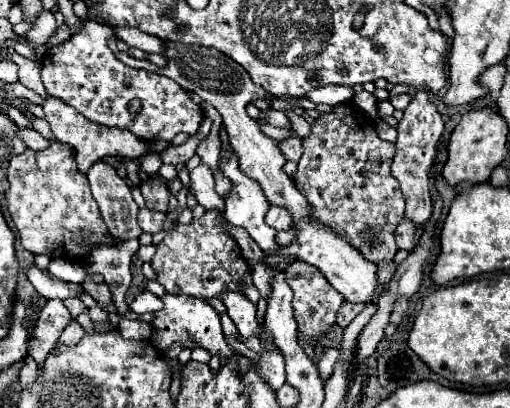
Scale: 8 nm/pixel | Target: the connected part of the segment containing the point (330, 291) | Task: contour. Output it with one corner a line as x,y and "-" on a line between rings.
294,261
286,269
286,273
288,273
288,285
294,291
292,309
294,309
294,317
298,323
298,335
304,335
310,339
322,337
336,323
336,313
338,313
344,297
326,281
326,277
316,267
312,267
304,261

